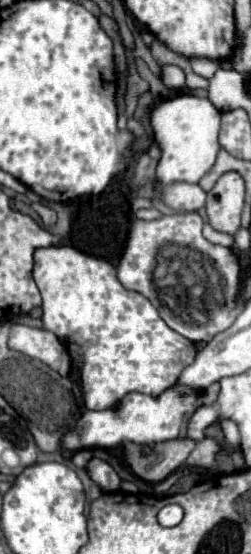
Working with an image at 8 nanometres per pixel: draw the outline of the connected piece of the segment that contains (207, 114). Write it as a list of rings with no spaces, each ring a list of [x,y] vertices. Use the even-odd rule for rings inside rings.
[[[182,94],[178,98],[164,100],[154,108],[150,122],[154,138],[162,150],[162,158],[156,168],[158,188],[172,182],[198,182],[214,166],[220,150],[220,110],[216,110],[208,98]]]

